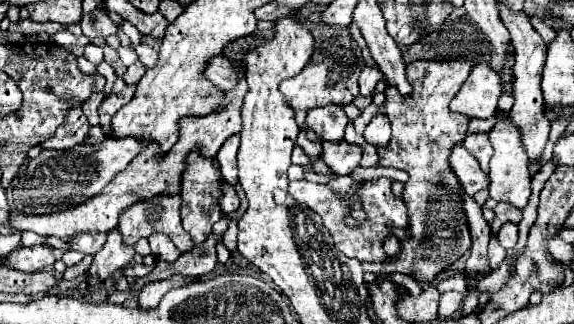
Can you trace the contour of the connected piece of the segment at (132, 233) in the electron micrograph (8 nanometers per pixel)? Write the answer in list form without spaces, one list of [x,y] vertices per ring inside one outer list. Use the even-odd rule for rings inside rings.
[[[167,196],[163,200],[143,200],[143,204],[135,204],[135,208],[127,208],[119,218],[119,232],[123,236],[123,244],[135,246],[139,238],[149,238],[155,232],[167,234],[181,254],[191,252],[193,240],[181,226],[181,196]]]

